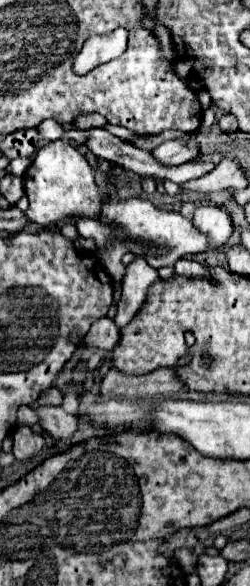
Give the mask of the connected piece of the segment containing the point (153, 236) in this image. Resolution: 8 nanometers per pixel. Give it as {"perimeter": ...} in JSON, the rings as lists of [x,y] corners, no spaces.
{"perimeter":[[[104,196],[102,208],[100,208],[100,214],[96,220],[106,226],[122,228],[116,232],[116,238],[110,240],[106,244],[106,248],[100,252],[102,264],[114,282],[122,282],[122,278],[126,274],[126,268],[120,262],[120,258],[126,252],[132,252],[134,256],[144,256],[146,262],[158,270],[162,266],[174,264],[178,258],[186,256],[186,254],[202,254],[202,252],[210,250],[208,238],[204,238],[204,234],[200,234],[196,230],[196,226],[192,226],[190,218],[184,218],[178,212],[160,210],[150,200],[144,200],[144,198],[126,198],[126,200],[112,202],[108,196]]]}

